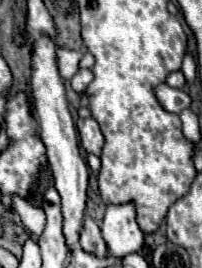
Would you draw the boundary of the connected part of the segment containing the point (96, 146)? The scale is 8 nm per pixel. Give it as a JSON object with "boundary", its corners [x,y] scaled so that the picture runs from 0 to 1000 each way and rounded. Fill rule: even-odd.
{"boundary":[[[431,437],[431,444],[391,444],[381,451],[381,481],[391,481],[391,511],[401,511],[401,541],[431,571],[460,571],[460,578],[490,578],[500,556],[510,556],[510,504],[500,504],[500,481],[480,466],[480,451],[460,437]]]}

